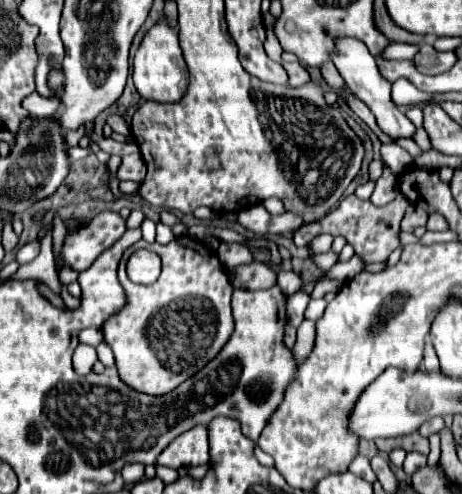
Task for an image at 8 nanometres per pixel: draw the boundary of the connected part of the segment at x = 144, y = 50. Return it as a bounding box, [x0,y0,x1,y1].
[133,17,189,103]

